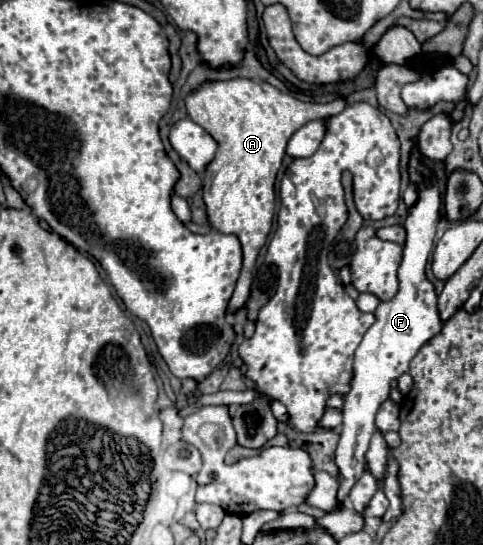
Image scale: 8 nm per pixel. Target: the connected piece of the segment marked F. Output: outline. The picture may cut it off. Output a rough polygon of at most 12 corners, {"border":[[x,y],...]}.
{"border":[[418,172],[400,290],[356,348],[336,464],[340,500],[362,468],[390,382],[442,330],[426,278],[442,200]]}

